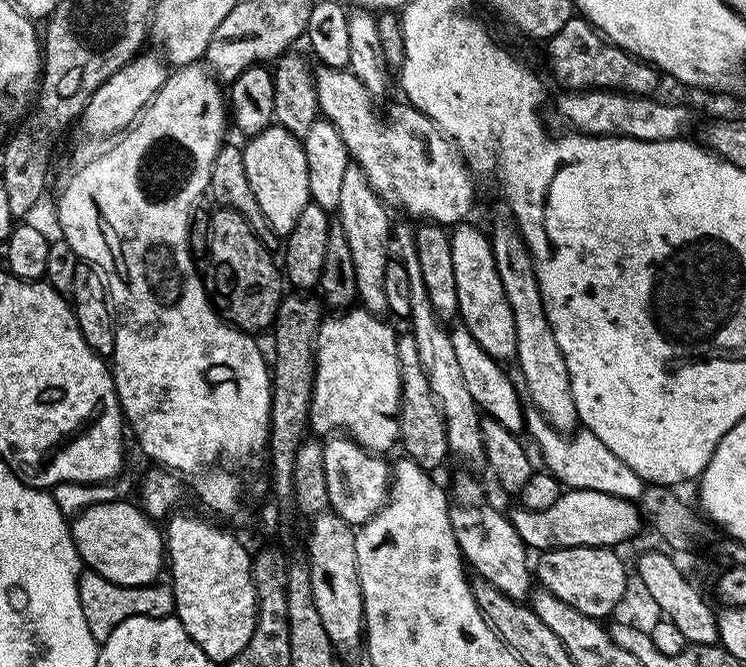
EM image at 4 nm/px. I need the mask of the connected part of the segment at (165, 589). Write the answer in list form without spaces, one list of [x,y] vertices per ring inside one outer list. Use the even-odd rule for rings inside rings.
[[[91,570],[81,571],[78,582],[78,602],[82,602],[82,615],[86,618],[86,626],[90,626],[90,634],[94,634],[97,642],[103,642],[106,638],[110,638],[114,626],[126,622],[126,618],[135,616],[162,618],[173,615],[176,611],[174,594],[167,583],[122,586],[102,578],[102,574]]]

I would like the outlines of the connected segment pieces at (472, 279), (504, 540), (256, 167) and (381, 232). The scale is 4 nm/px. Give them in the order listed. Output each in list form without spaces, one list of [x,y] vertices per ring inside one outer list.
[[[472,222],[455,225],[451,229],[452,257],[454,258],[454,282],[458,282],[459,319],[478,338],[478,346],[494,359],[508,362],[516,355],[517,335],[514,328],[514,314],[502,288],[498,267],[492,253],[489,233],[475,228]]]
[[[468,476],[457,482],[456,496],[464,501],[461,504],[453,503],[448,517],[467,567],[471,571],[473,568],[479,579],[490,582],[494,590],[502,590],[506,598],[527,601],[534,591],[534,568],[530,560],[528,564],[530,549],[522,542],[518,530],[514,530],[511,519],[505,513],[503,516],[494,505],[476,500],[480,496],[480,488]]]
[[[279,126],[267,128],[245,144],[248,145],[243,145],[242,151],[250,190],[254,190],[254,198],[258,198],[258,206],[277,237],[287,237],[288,232],[294,230],[294,222],[298,222],[298,214],[310,203],[304,145]]]
[[[349,163],[342,181],[342,191],[336,212],[342,230],[346,230],[346,242],[350,242],[350,259],[354,261],[354,275],[358,277],[358,300],[367,310],[377,314],[388,312],[386,306],[385,275],[390,259],[390,237],[394,228],[388,225],[385,201],[370,186],[366,174],[356,163]]]

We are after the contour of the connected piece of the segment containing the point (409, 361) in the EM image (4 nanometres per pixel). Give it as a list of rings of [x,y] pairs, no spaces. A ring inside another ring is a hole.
[[[411,333],[397,337],[398,362],[401,372],[401,396],[399,414],[399,443],[410,460],[417,462],[422,469],[434,472],[440,467],[450,451],[447,444],[447,430],[444,416],[429,386],[429,378],[420,362],[417,343]]]

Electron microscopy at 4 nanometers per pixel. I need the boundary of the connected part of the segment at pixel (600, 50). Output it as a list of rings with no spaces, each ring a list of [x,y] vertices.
[[[573,18],[547,41],[548,68],[561,84],[561,89],[570,92],[623,92],[626,96],[655,97],[662,81],[661,72],[652,64],[638,60],[617,44],[611,44],[583,18]]]

